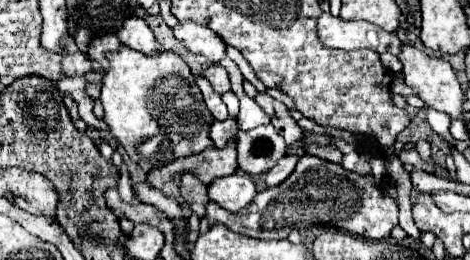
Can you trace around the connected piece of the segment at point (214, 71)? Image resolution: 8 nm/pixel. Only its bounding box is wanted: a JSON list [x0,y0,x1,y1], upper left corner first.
[201,65,231,95]

